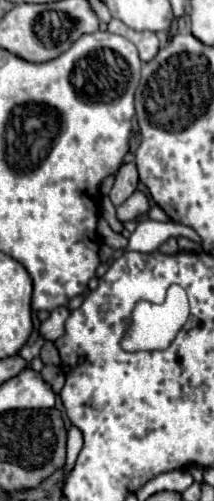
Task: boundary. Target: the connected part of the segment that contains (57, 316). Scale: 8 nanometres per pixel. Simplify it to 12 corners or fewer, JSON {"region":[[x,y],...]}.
{"region":[[59,306],[39,326],[45,340],[57,340],[65,334],[67,306]]}

